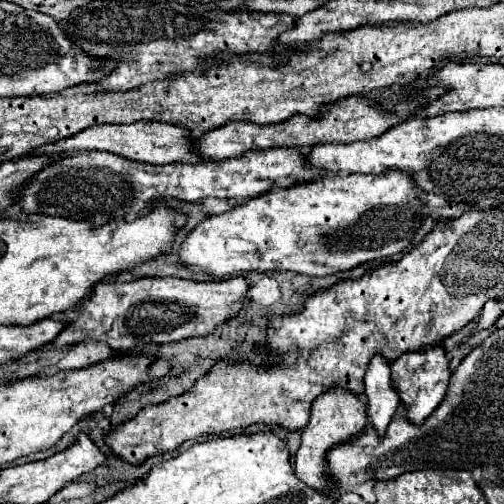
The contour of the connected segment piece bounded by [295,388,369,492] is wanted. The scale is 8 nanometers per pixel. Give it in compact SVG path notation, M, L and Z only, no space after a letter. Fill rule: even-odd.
M331 388L313 400L311 420L301 434L301 446L295 454L295 472L299 480L303 480L307 486L313 486L315 490L333 490L325 478L325 454L331 446L355 436L369 424L365 406L367 402L363 394L353 394L345 388Z

